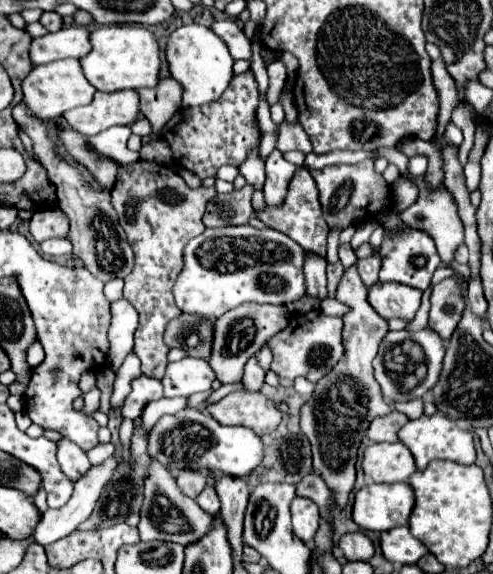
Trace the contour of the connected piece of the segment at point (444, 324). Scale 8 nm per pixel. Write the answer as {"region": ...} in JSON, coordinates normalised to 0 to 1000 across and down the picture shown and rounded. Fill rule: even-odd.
{"region":[[[907,484],[890,491],[874,509],[874,540],[870,540],[870,568],[899,589],[911,592],[919,582],[927,557],[939,544],[939,519],[923,484]]]}

